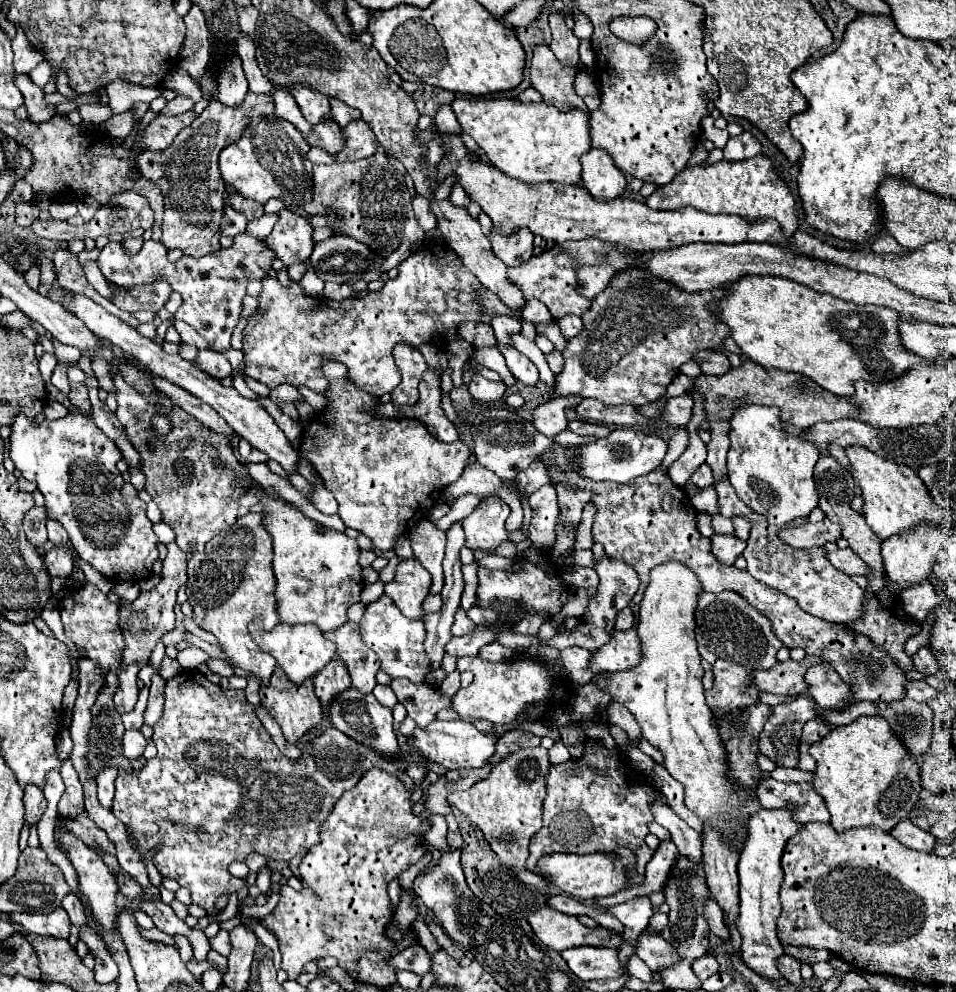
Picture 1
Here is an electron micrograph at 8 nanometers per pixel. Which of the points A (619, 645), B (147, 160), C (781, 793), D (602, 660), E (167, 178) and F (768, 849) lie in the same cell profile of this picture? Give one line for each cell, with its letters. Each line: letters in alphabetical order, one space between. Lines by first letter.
A D
B E
C
F

